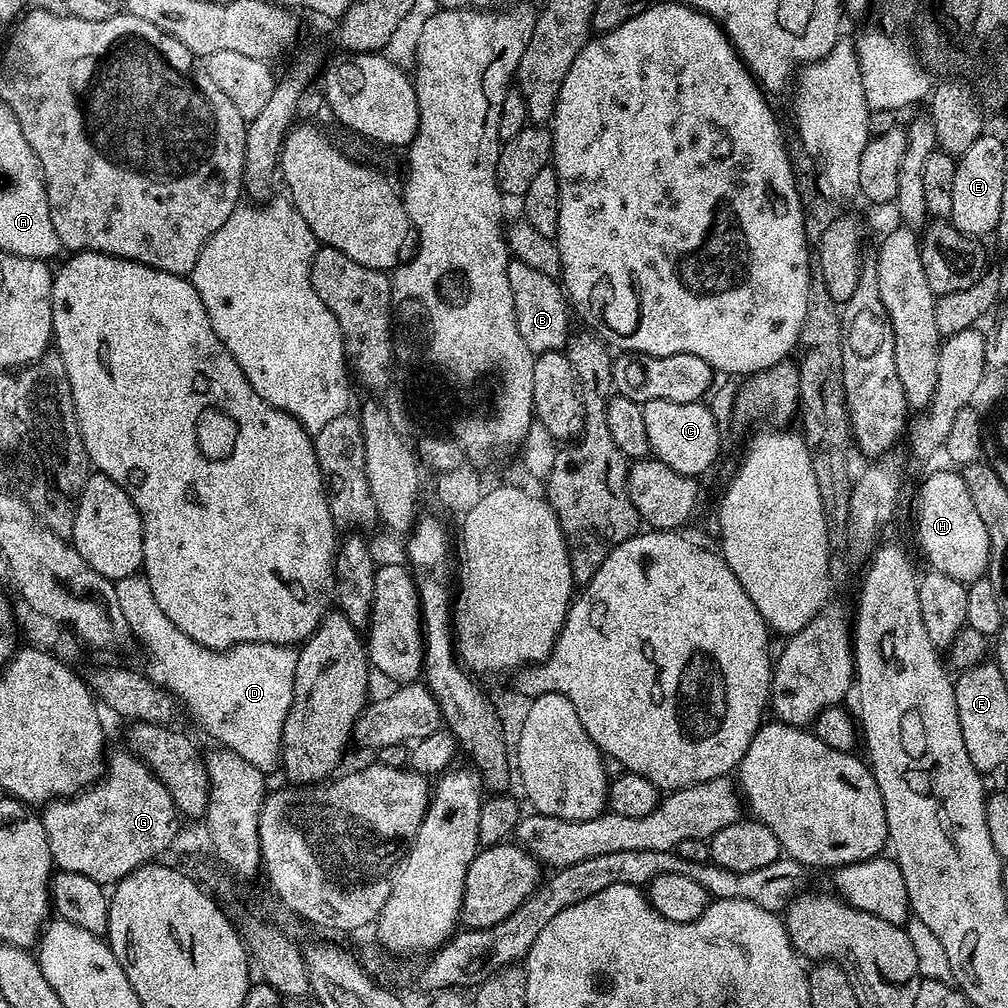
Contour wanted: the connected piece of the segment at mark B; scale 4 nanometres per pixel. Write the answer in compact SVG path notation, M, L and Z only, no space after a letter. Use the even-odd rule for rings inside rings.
M515 258L508 261L508 277L510 278L510 294L514 294L514 325L515 335L530 346L530 350L537 354L541 352L559 352L567 345L570 339L568 332L568 316L570 305L568 297L564 295L561 281L554 277L542 274Z

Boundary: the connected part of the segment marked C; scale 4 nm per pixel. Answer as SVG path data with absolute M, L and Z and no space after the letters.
M661 400L646 402L642 407L649 453L678 474L703 477L703 472L720 456L720 428L713 409L704 402L687 404Z

